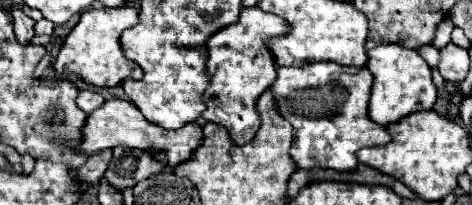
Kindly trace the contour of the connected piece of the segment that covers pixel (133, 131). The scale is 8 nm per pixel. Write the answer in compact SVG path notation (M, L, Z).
M108 99L102 107L88 113L88 119L84 125L82 151L88 155L94 155L102 149L112 149L114 145L128 145L128 147L138 147L138 149L150 151L156 161L164 163L168 169L174 169L194 155L196 147L200 147L200 143L202 143L202 137L204 137L202 127L198 123L188 123L182 129L168 131L168 129L162 129L162 127L150 123L138 111L138 107L134 103L124 101L124 99Z

